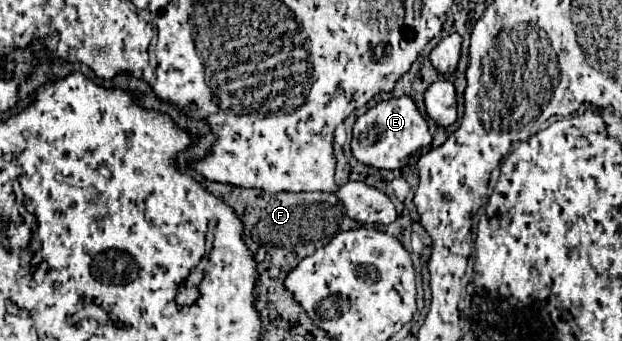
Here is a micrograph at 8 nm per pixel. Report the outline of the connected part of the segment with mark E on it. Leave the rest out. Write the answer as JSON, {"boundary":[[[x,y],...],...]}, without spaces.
{"boundary":[[[401,95],[377,103],[355,121],[351,151],[365,165],[377,169],[399,169],[405,165],[403,159],[429,145],[431,145],[431,133],[427,127],[427,119],[419,113],[415,101],[409,95]]]}

